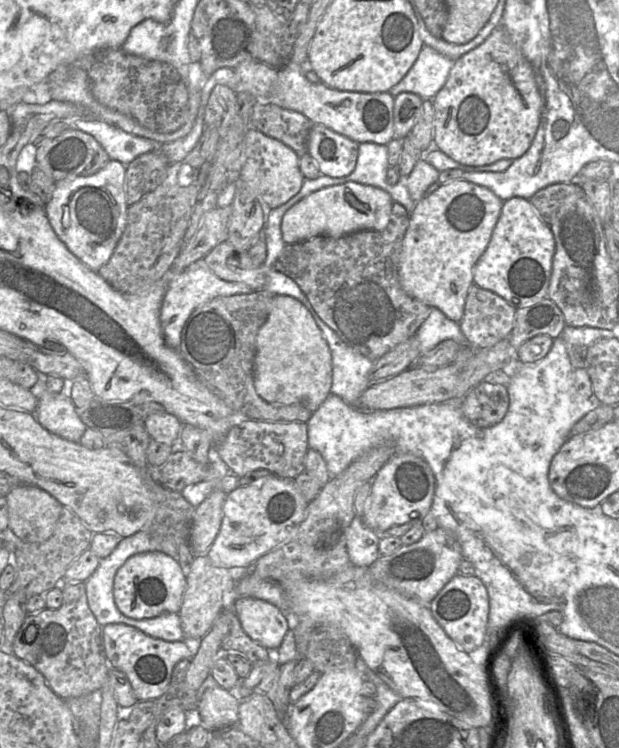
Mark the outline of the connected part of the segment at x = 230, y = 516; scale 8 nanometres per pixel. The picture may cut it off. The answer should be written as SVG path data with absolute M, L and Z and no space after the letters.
M271 474L252 484L239 486L226 495L220 530L206 556L214 566L221 568L247 567L260 556L290 539L303 520L308 502L296 488L293 479Z

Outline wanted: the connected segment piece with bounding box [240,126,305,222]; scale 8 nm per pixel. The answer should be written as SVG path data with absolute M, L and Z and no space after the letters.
M252 126L246 130L243 145L245 162L240 172L240 180L254 191L261 202L266 222L268 209L285 203L301 189L305 178L299 169L299 156L281 141L263 134Z

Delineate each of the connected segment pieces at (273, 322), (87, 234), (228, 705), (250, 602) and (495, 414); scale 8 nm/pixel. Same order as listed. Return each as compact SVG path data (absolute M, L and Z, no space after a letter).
M274 295L266 322L256 337L254 387L271 404L300 404L315 412L331 394L331 351L312 314L298 300Z
M110 159L93 175L57 181L51 199L44 205L58 238L94 272L110 259L127 224L129 205L125 194L125 174L126 166Z
M208 676L202 686L205 691L198 705L202 726L215 731L238 725L239 702L228 690L220 687L212 676Z
M238 596L232 610L246 634L268 650L276 650L289 630L286 613L267 601Z
M486 381L468 391L460 401L464 418L479 428L488 428L501 422L508 408L508 388Z

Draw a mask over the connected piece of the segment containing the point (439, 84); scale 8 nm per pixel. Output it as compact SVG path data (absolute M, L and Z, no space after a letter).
M423 45L411 68L388 92L393 97L410 92L423 100L432 100L446 83L453 64L453 60Z

